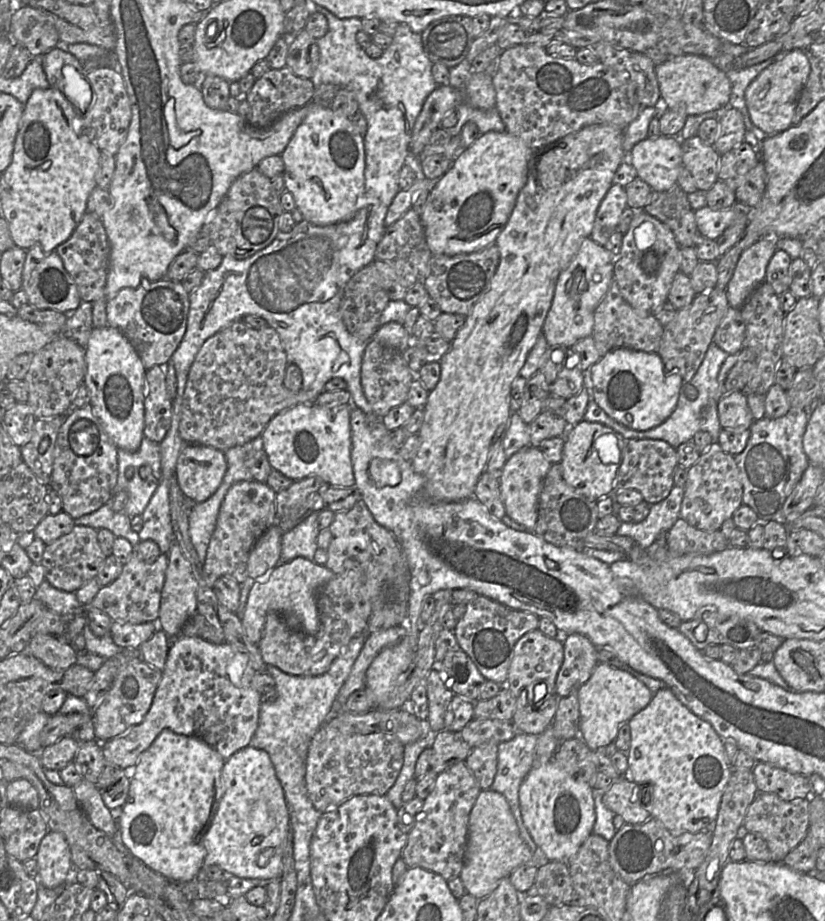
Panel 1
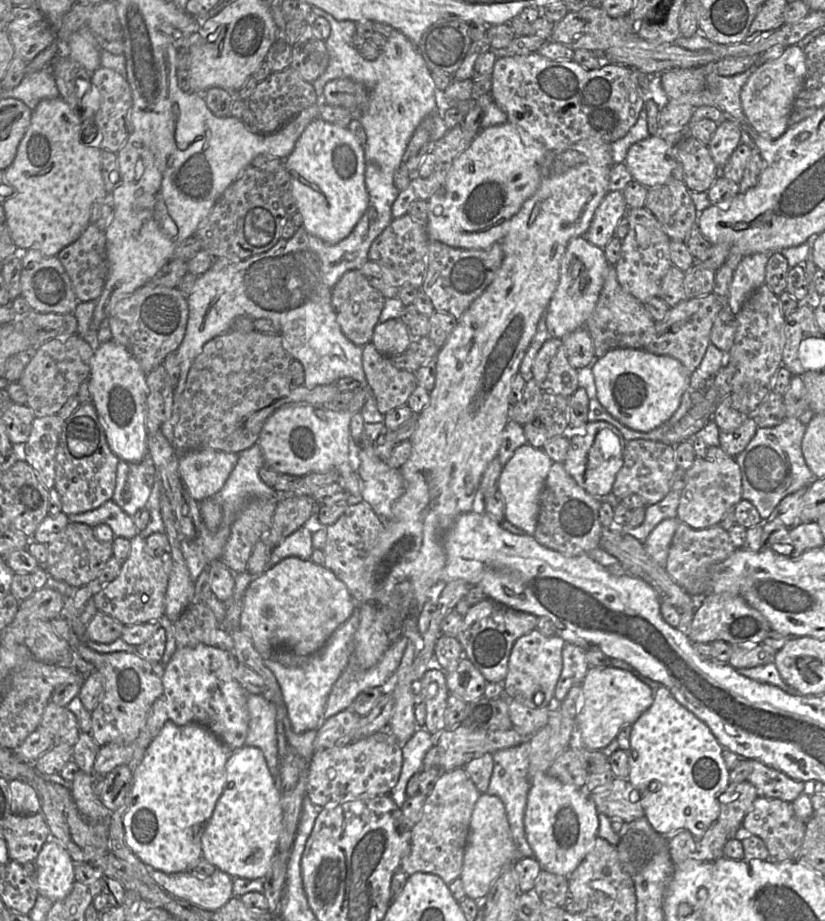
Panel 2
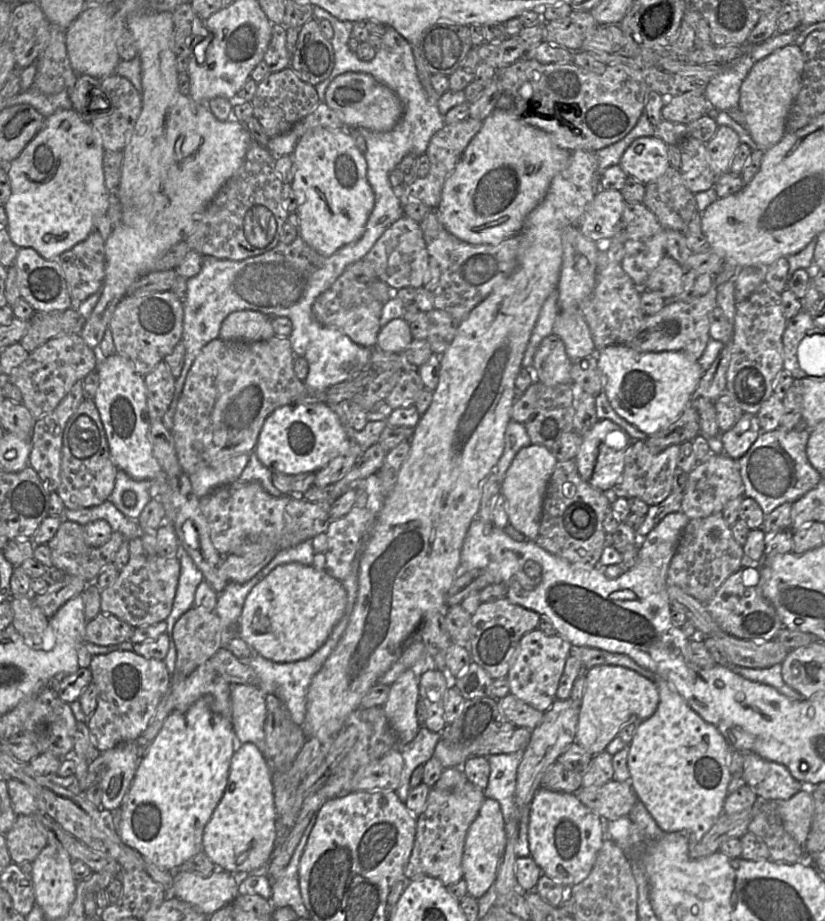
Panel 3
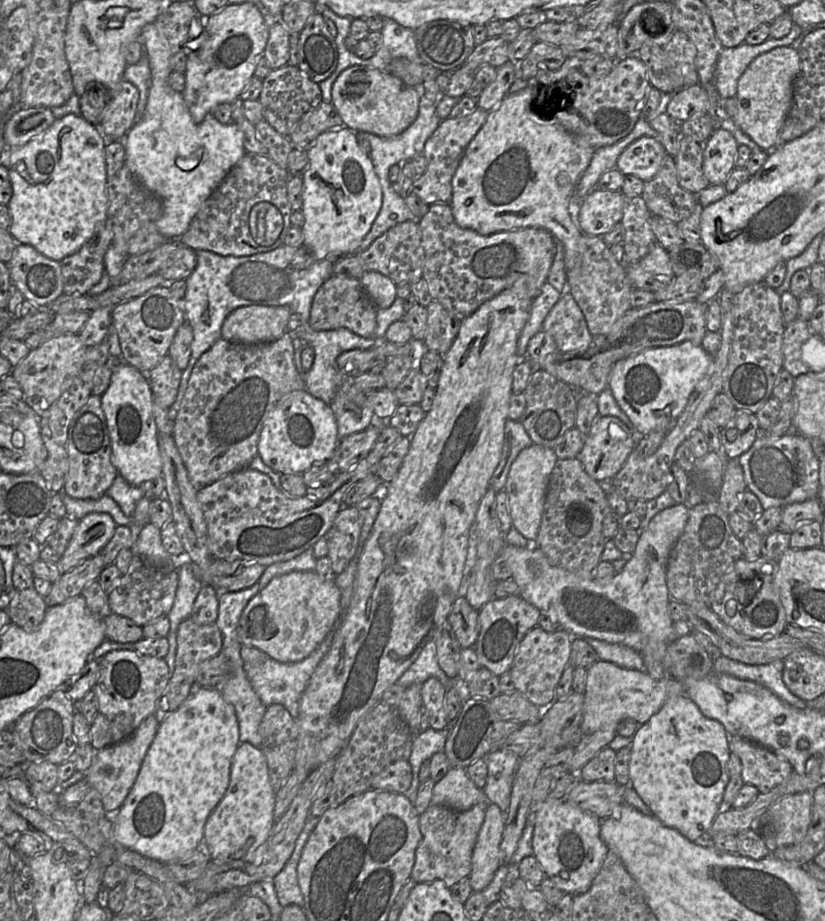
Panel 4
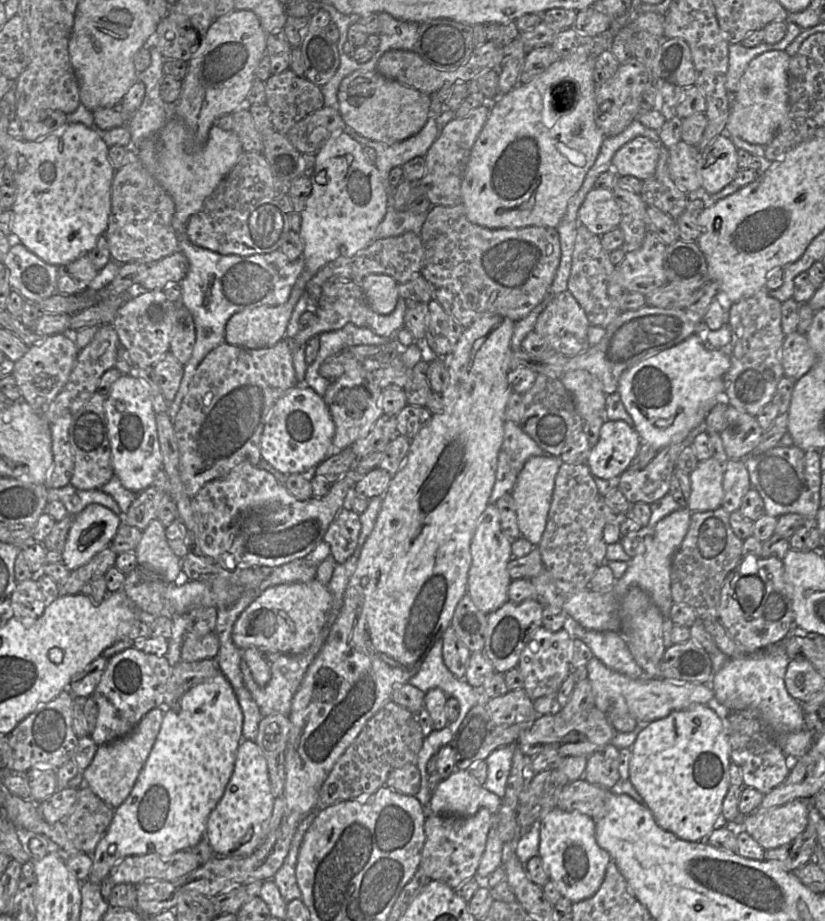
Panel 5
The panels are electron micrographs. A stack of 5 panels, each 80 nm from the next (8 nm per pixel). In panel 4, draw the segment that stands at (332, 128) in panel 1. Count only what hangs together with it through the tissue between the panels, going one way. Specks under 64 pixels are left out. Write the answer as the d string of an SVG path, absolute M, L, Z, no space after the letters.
M348 127L328 130L320 134L306 150L309 167L303 180L302 207L304 216L301 228L303 245L316 260L336 260L358 252L359 245L367 235L382 205L382 189L371 159L358 146L356 133Z

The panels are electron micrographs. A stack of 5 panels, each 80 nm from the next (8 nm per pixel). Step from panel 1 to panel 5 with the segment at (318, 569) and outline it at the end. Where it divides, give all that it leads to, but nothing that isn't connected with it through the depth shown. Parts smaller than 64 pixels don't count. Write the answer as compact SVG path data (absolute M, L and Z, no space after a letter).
M316 578L305 583L269 587L259 593L236 620L232 630L233 642L241 650L257 647L262 652L302 653L320 633L331 607L332 594L328 586Z

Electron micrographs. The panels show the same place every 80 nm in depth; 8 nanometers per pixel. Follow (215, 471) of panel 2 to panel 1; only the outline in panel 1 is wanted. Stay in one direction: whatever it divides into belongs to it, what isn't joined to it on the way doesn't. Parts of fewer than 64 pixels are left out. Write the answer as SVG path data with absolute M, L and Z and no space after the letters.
M185 444L176 462L175 478L184 495L200 503L217 491L226 470L223 451L199 444Z

